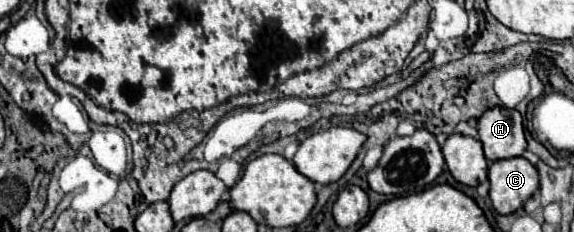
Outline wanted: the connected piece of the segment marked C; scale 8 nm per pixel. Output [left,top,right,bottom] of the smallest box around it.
[490,156,538,214]

